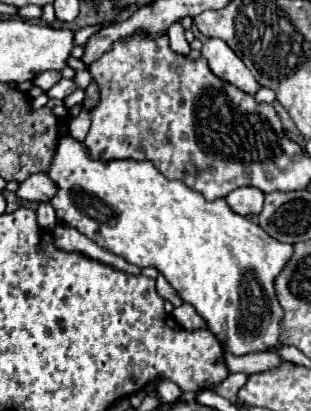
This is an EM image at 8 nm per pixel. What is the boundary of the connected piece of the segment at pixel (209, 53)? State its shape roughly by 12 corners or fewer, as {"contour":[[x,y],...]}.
{"contour":[[208,38],[202,56],[224,82],[254,94],[260,86],[220,38]]}

